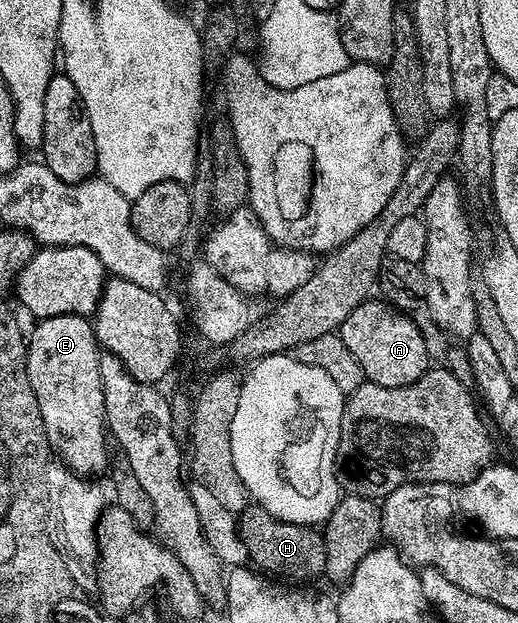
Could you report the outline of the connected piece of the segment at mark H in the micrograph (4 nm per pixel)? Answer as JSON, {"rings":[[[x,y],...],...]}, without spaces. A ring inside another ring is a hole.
{"rings":[[[255,504],[249,505],[247,510],[239,511],[238,521],[240,535],[246,544],[248,557],[253,567],[284,580],[316,578],[324,574],[326,544],[323,533],[317,527],[283,522],[270,516],[270,512],[266,512]],[[276,574],[281,574],[281,576]]]}

